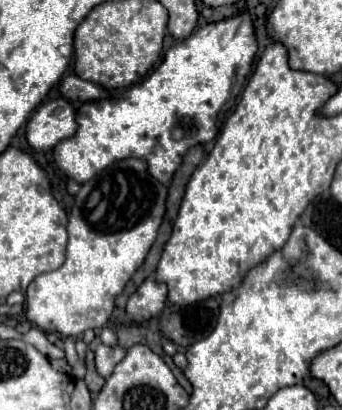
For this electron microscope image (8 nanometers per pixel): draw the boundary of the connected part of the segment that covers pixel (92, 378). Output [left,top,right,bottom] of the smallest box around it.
[85,350,103,394]

